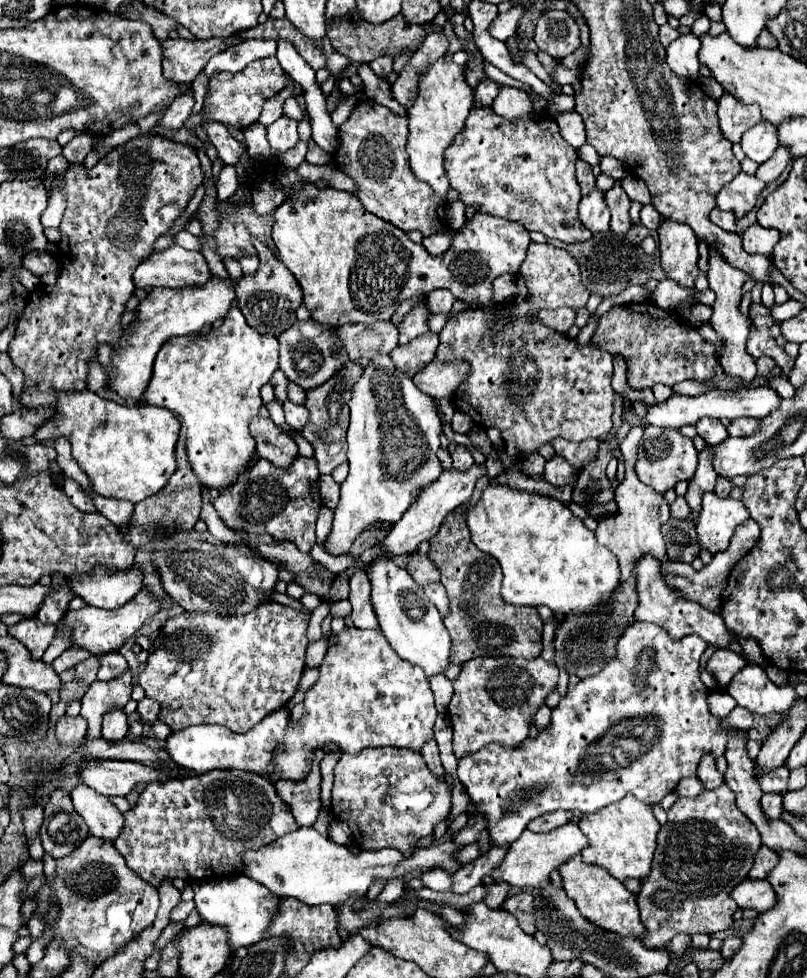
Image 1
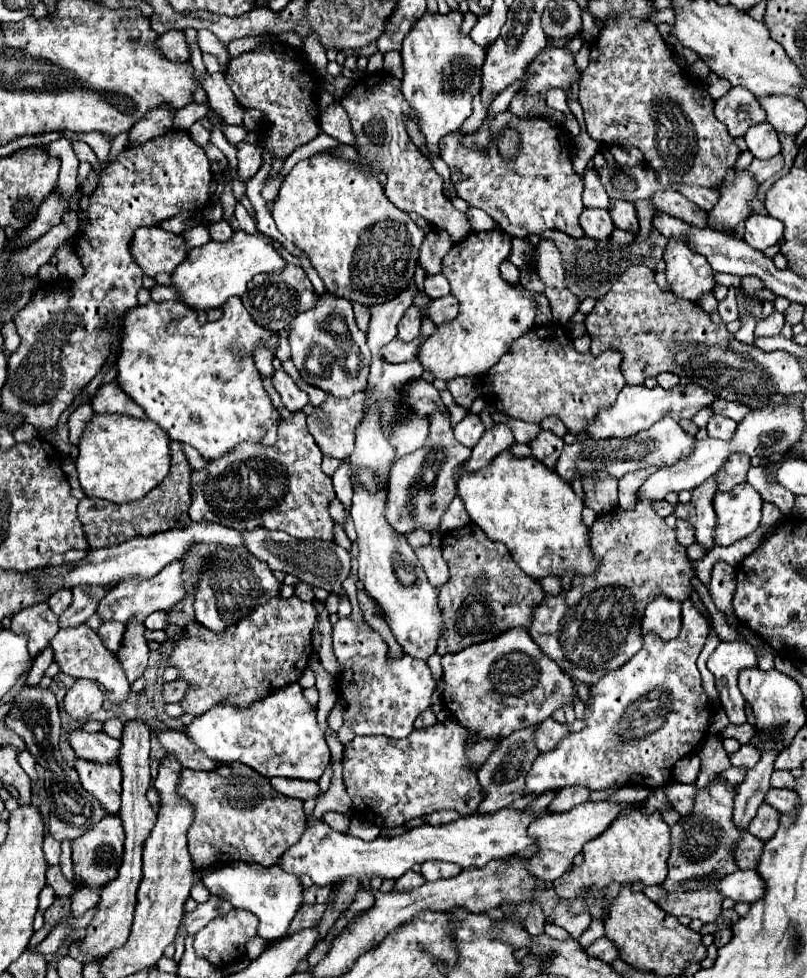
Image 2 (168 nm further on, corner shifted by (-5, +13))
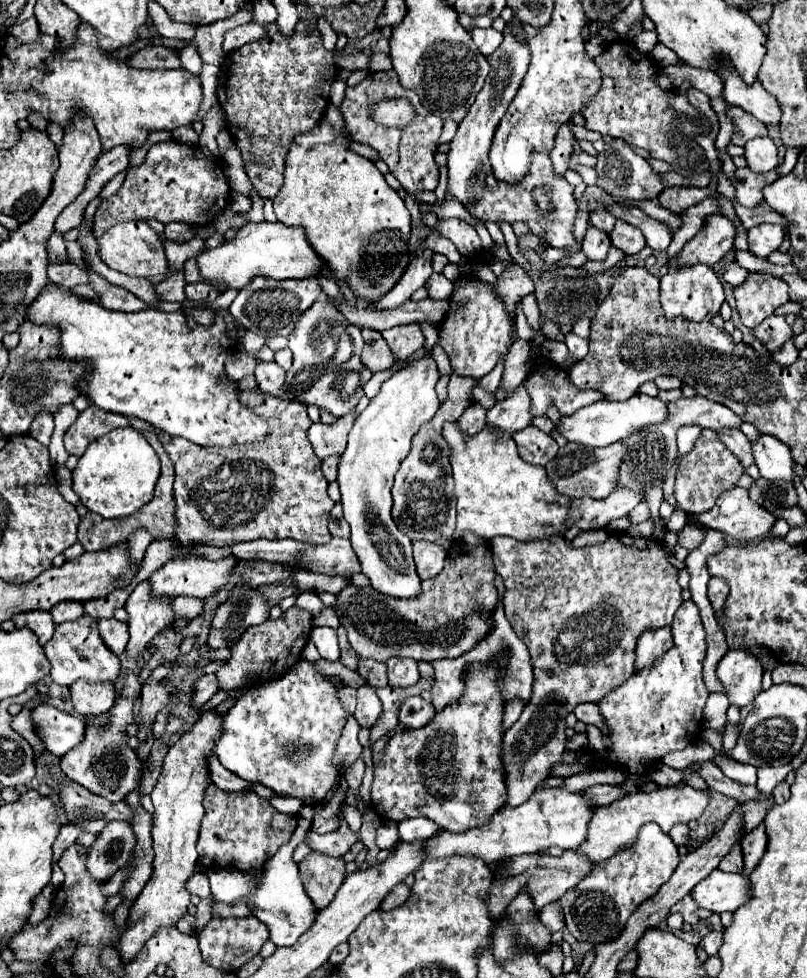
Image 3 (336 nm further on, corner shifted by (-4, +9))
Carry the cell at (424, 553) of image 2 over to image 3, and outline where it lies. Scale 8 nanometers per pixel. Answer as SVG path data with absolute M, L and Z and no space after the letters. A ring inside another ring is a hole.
M412 541L412 545L414 545L416 571L420 579L432 579L434 575L438 575L444 567L446 551L436 543L426 543L426 541Z

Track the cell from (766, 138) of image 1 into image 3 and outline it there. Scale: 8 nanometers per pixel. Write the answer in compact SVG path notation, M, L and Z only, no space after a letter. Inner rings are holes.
M770 137L750 139L744 149L746 149L744 157L746 157L748 167L752 171L766 173L766 171L778 167L778 151L776 151L776 145Z

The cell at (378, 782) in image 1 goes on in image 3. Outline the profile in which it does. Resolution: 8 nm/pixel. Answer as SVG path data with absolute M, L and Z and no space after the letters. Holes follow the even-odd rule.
M476 665L466 675L466 691L464 695L450 703L444 711L438 711L436 717L420 729L396 731L388 745L374 753L374 781L370 787L370 801L376 813L382 819L400 823L410 817L428 817L440 825L440 829L448 831L468 831L474 827L482 827L488 823L490 815L498 811L506 803L506 785L504 771L500 763L500 747L502 747L502 711L504 699L496 685L494 665Z

